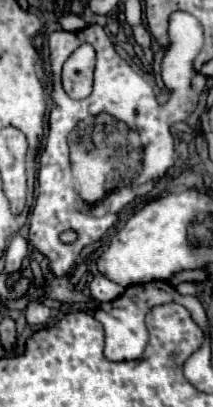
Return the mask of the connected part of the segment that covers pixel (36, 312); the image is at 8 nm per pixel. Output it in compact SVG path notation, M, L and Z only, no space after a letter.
M32 302L28 304L25 310L26 321L29 326L36 326L44 324L50 317L50 309L45 305L41 305L41 302Z

